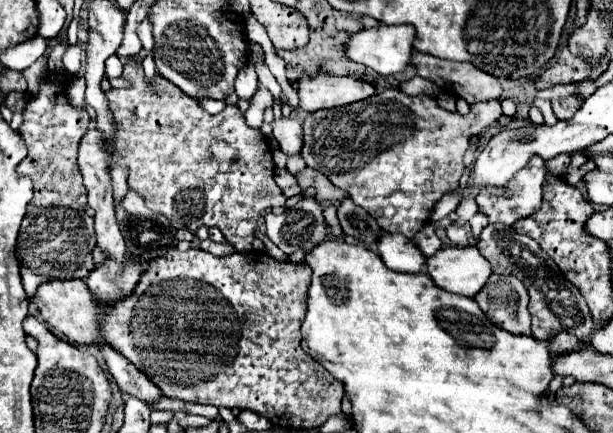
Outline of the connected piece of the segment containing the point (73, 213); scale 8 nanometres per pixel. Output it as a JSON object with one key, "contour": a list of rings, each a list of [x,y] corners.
{"contour":[[[70,46],[64,54],[64,74],[48,74],[36,98],[28,98],[24,108],[24,122],[20,134],[28,146],[28,156],[18,164],[18,174],[32,178],[34,198],[22,220],[16,258],[20,262],[20,274],[24,290],[34,296],[38,286],[50,278],[44,274],[68,274],[68,278],[88,278],[92,264],[92,248],[96,244],[94,220],[86,214],[86,186],[78,168],[78,144],[88,130],[88,112],[84,108],[74,110],[66,98],[64,86],[70,76],[78,74],[80,68],[80,46]]]}

